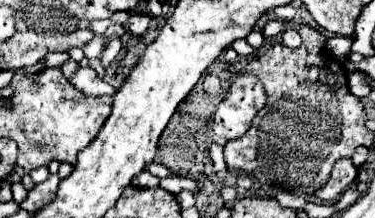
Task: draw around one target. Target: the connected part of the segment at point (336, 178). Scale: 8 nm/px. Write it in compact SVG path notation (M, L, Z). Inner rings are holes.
M343 158L333 166L329 182L323 188L319 188L319 192L315 192L315 194L323 202L335 200L351 182L355 182L355 178L357 178L357 168L353 166L353 162L349 158Z

